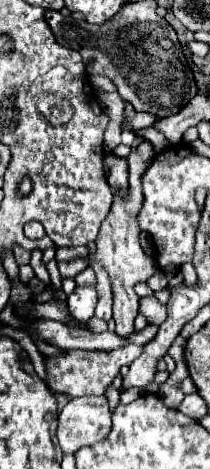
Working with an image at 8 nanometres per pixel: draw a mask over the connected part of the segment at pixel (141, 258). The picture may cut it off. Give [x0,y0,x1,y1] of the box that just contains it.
[56,135,158,337]

